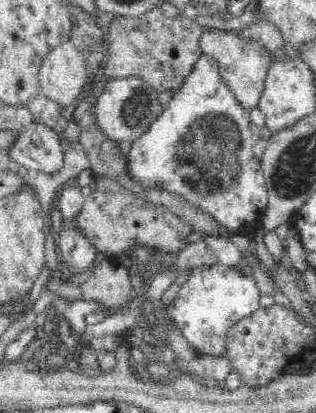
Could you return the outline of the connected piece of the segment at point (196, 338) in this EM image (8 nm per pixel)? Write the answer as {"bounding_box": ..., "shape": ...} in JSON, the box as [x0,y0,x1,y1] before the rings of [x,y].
{"bounding_box":[150,263,260,356],"shape":[[[220,263],[211,267],[194,268],[187,282],[178,290],[178,295],[165,308],[165,312],[158,308],[158,303],[150,304],[151,334],[156,332],[154,338],[157,338],[158,344],[161,348],[168,349],[169,341],[166,340],[164,331],[169,326],[177,326],[177,330],[201,356],[225,355],[228,350],[229,329],[259,308],[260,295],[256,280],[247,271],[241,274]]]}

